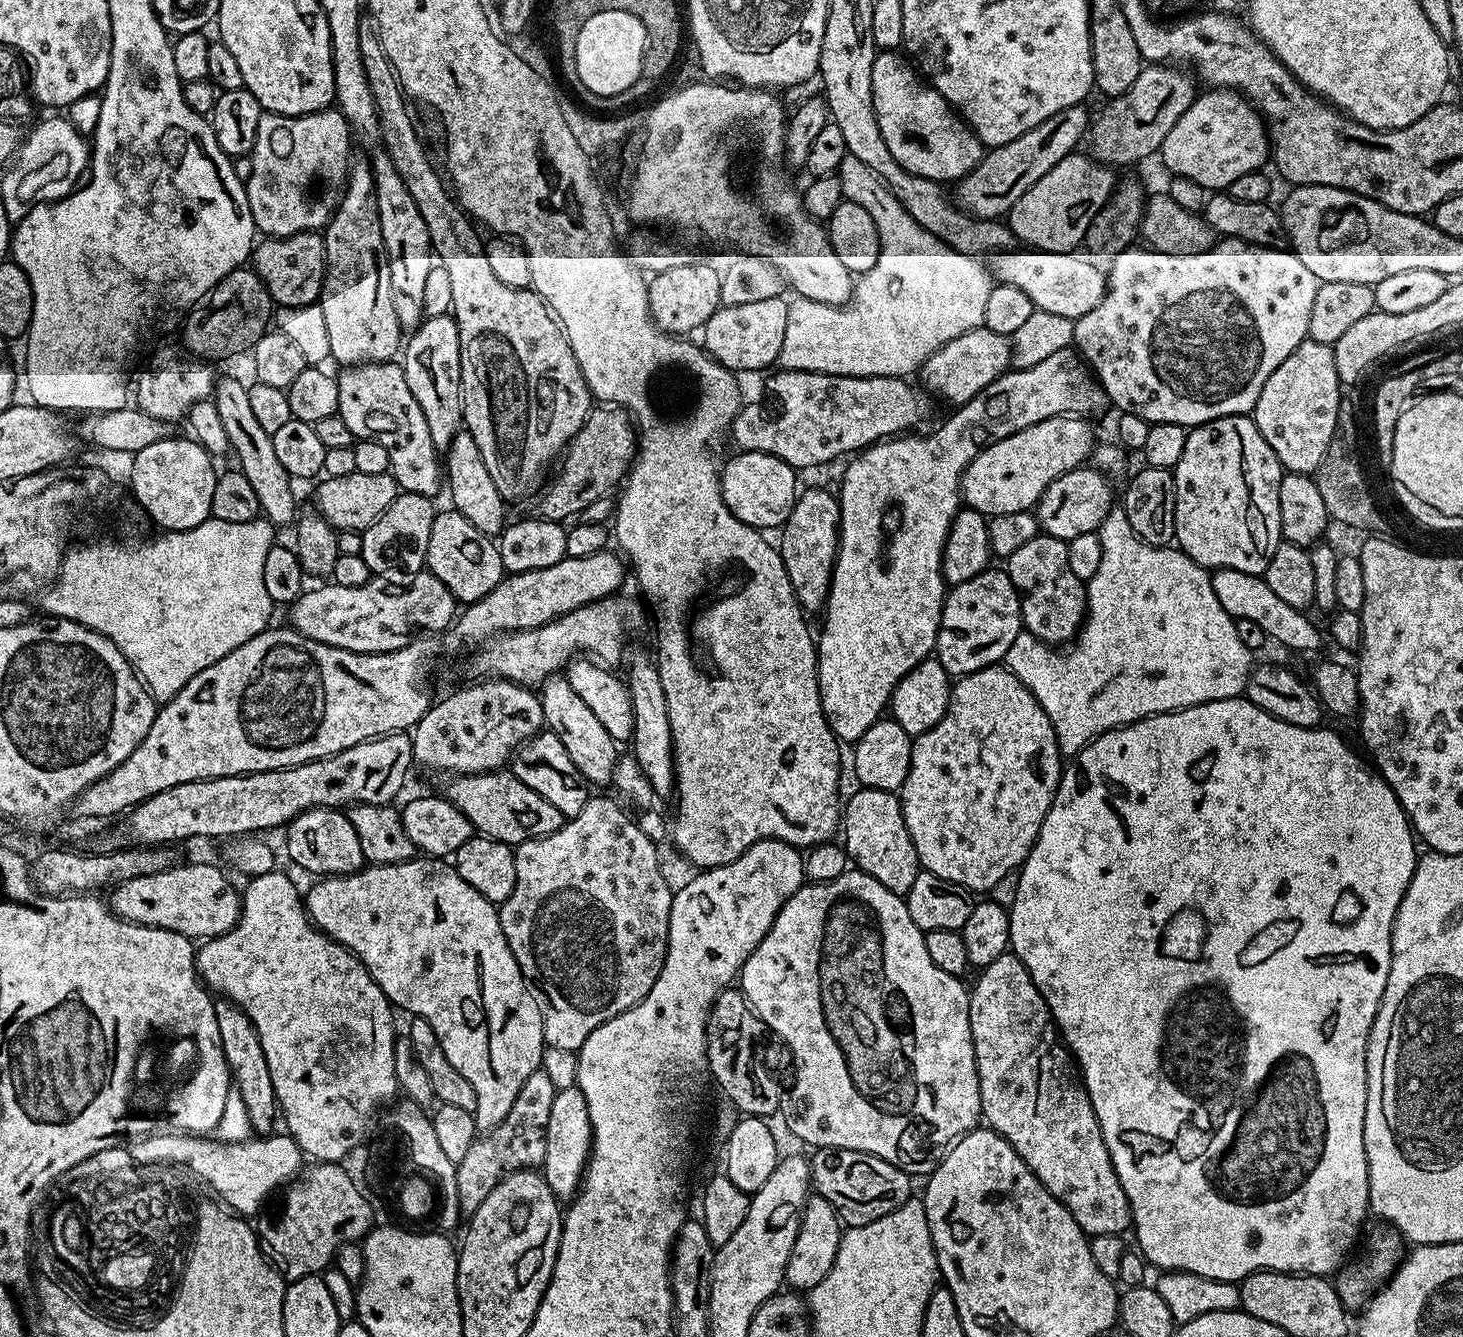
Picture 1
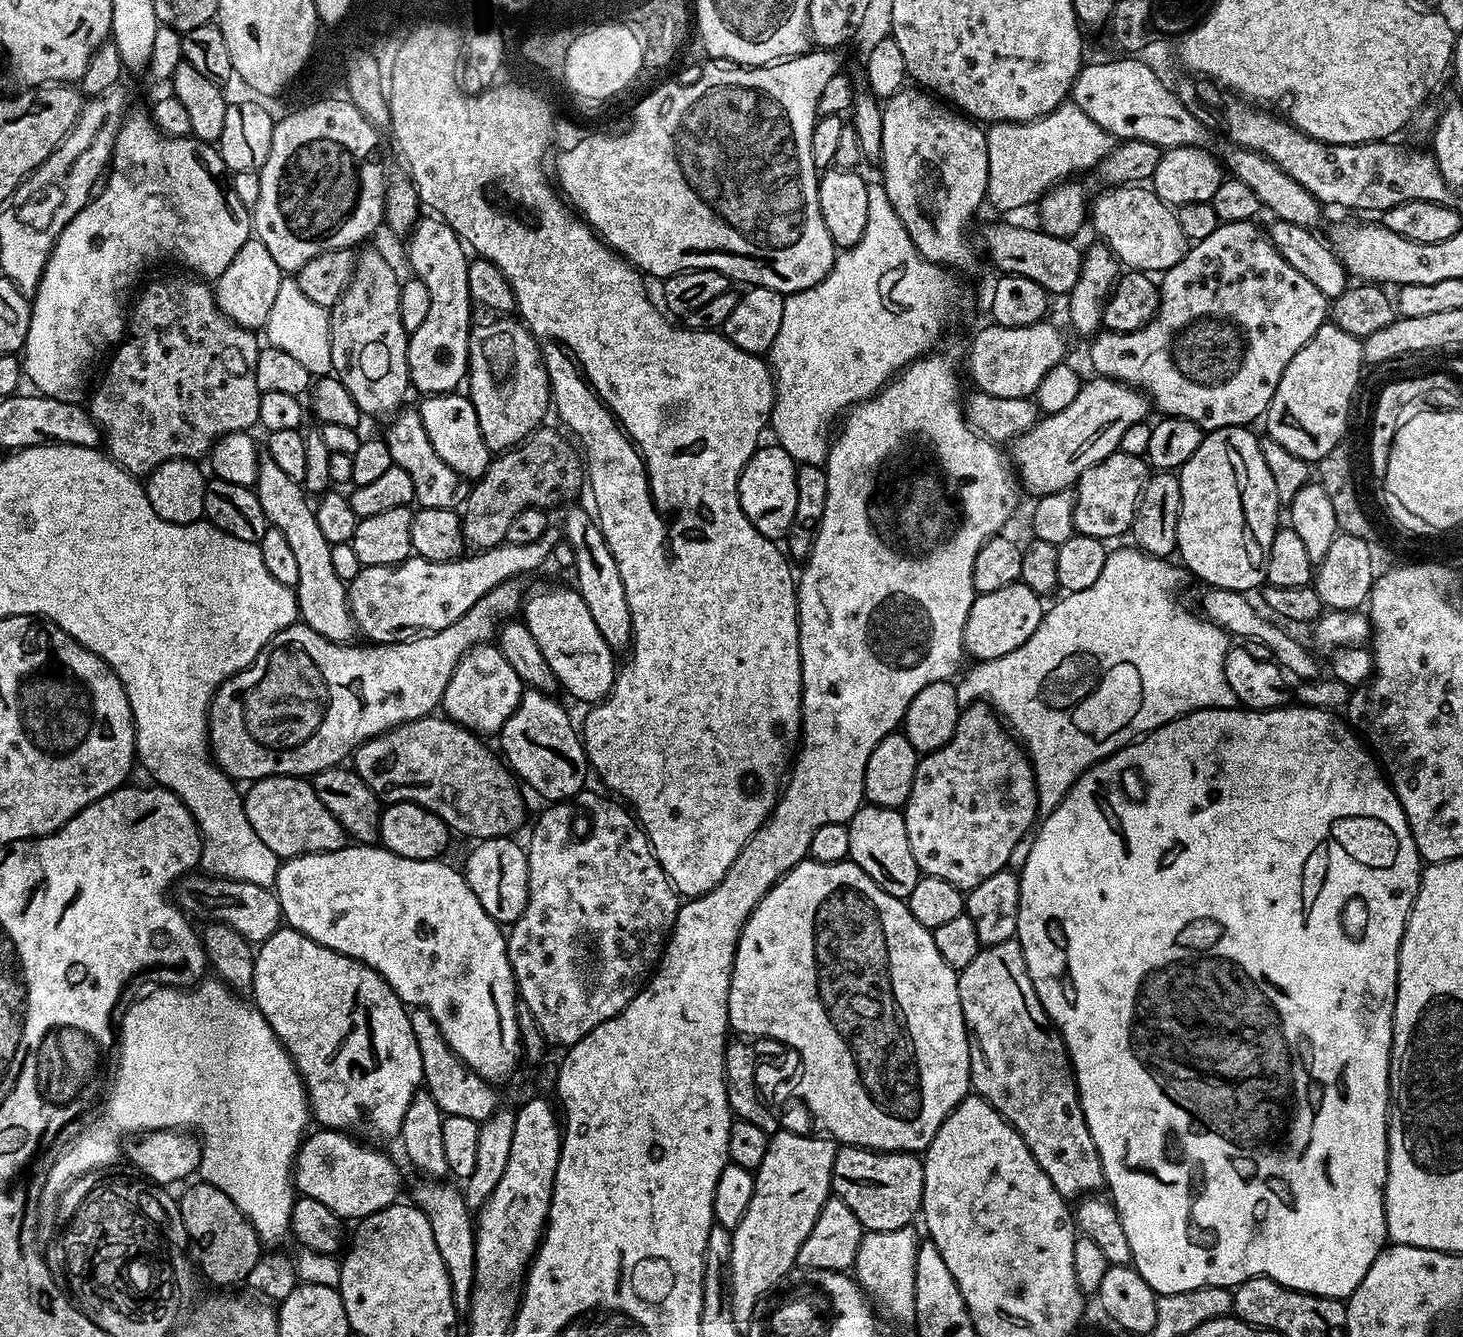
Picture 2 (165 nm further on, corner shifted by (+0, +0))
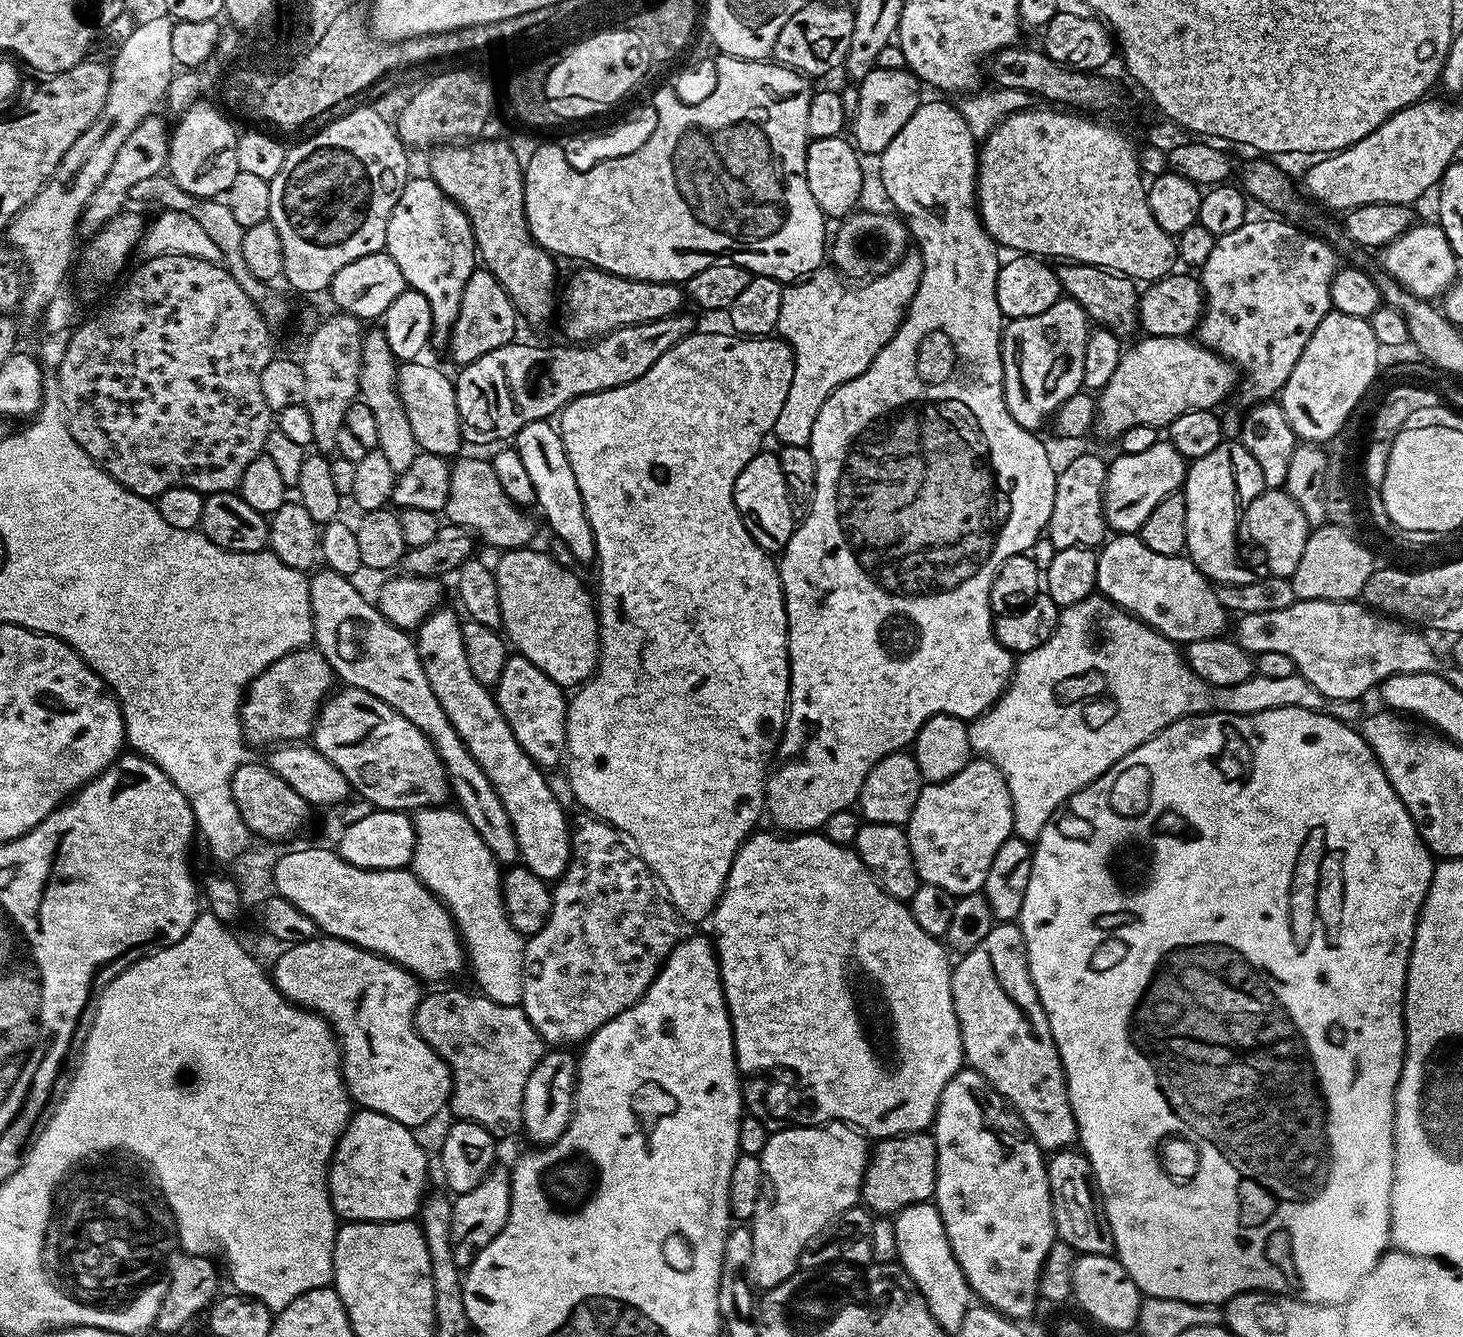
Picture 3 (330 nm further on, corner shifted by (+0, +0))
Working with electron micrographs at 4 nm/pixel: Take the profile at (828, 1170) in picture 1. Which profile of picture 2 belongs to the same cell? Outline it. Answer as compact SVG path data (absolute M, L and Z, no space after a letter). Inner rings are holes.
M840 1146L836 1149L836 1157L834 1158L834 1166L832 1167L832 1191L831 1195L837 1196L842 1202L846 1202L846 1206L850 1206L850 1210L857 1216L858 1222L867 1231L881 1232L882 1230L898 1230L899 1228L909 1227L913 1223L912 1219L917 1219L920 1212L920 1203L922 1202L922 1194L924 1193L924 1161L919 1155L910 1152L874 1152L871 1148L853 1148L851 1146Z

